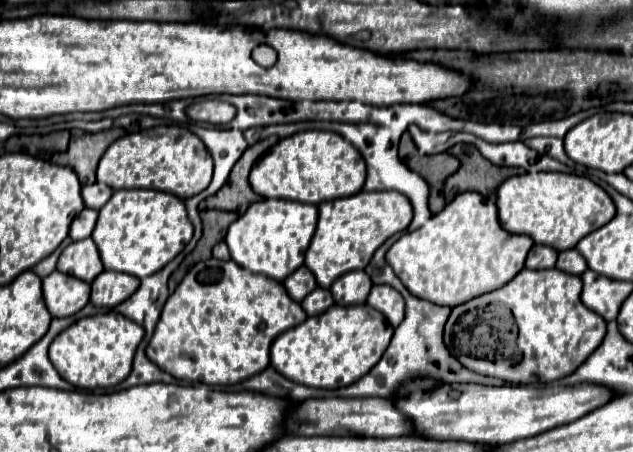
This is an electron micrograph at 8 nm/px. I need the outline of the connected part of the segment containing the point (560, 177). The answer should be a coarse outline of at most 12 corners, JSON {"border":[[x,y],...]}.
{"border":[[536,172],[504,180],[504,230],[558,252],[616,214],[582,176]]}

